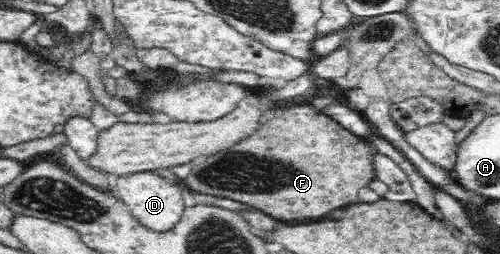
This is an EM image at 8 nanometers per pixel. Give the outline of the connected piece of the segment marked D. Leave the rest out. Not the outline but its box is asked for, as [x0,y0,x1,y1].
[115,170,186,231]

